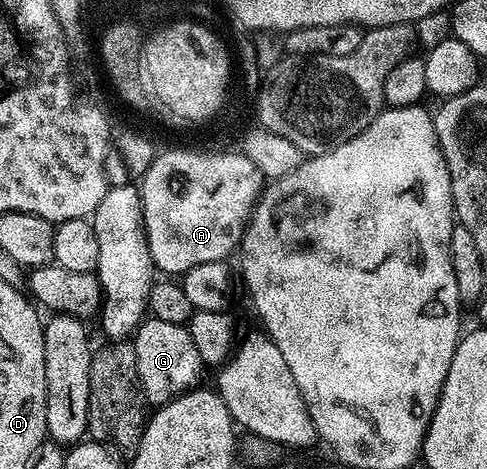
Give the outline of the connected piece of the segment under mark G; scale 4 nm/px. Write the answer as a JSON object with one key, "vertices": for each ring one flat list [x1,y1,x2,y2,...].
{"vertices":[[149,316,137,327,131,341,141,394,150,407,164,406,198,385,197,377,203,371,203,363,189,339,188,325,167,324,167,320]]}

